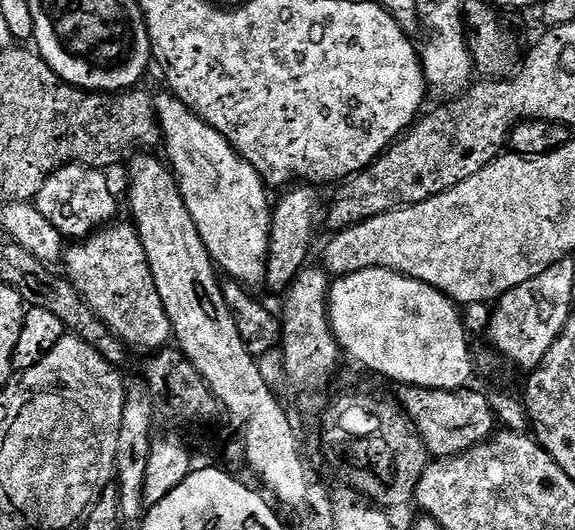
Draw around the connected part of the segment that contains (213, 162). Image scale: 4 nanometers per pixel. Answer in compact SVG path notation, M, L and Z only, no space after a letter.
M164 94L153 100L153 111L157 123L161 126L163 149L169 155L168 167L177 178L183 198L187 202L187 210L191 210L191 218L195 218L195 226L203 238L214 265L226 277L238 284L252 286L265 280L265 262L269 258L269 225L271 223L271 200L265 197L267 185L261 175L249 165L243 157L232 148L206 120L201 120L177 96Z

